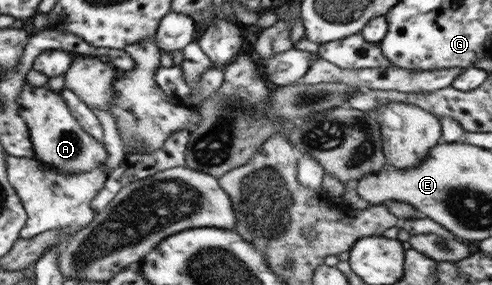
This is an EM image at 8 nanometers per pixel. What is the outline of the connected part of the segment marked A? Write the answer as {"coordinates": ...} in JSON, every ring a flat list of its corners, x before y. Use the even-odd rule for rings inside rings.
{"coordinates":[[24,83,22,95,18,96,17,104,20,109,18,115,23,118,29,129,29,136,34,147,34,161,48,164,59,172,85,172,105,163,108,153,104,143,86,133,80,127,78,120,71,114,64,98,56,91,49,89,48,85,34,87]]}

